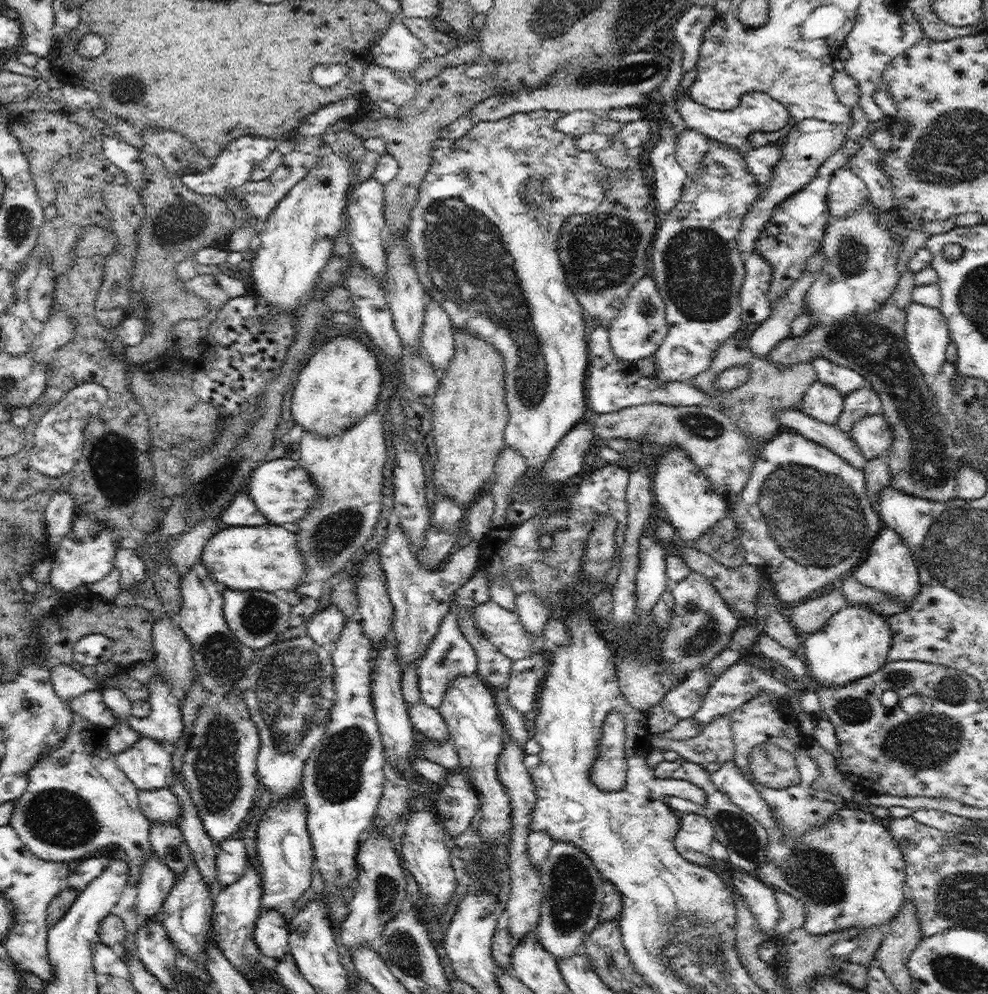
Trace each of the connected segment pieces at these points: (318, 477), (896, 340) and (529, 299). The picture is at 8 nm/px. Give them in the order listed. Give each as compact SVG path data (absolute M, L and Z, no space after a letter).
M376 409L364 417L356 427L350 428L350 431L344 432L340 437L328 439L311 433L304 433L301 437L299 444L301 457L298 461L300 466L310 474L312 482L320 490L320 495L316 499L316 505L310 507L297 524L300 529L296 531L294 540L304 558L305 567L300 586L308 586L312 582L322 582L336 575L344 575L346 562L352 560L356 552L373 536L382 503L387 500L386 496L382 495L384 479L382 466L386 464L386 454L388 454L388 446L386 446L388 438L384 435L384 423L382 424L383 412Z
M924 220L918 223L914 231L907 232L903 244L902 252L898 256L896 268L902 273L898 280L898 287L892 294L892 297L875 312L869 314L852 314L843 320L838 320L834 324L813 323L810 330L802 337L791 336L778 343L770 355L769 360L778 368L784 366L796 366L799 363L810 362L814 358L826 358L840 366L846 366L856 370L868 385L877 392L880 397L882 412L889 428L891 429L892 443L886 449L884 459L889 468L891 484L896 489L907 495L918 497L932 502L946 502L956 496L957 489L956 476L961 458L956 454L956 442L952 439L951 431L945 424L944 418L938 412L936 398L930 392L930 386L926 376L919 372L919 369L910 359L907 350L907 340L905 338L905 323L907 318L907 309L912 301L913 290L916 287L914 282L915 274L910 271L908 262L916 254L918 248L925 246L930 235L940 234L942 224L940 221Z
M556 110L516 112L516 114L496 121L478 121L466 135L454 142L442 138L436 139L432 146L432 162L419 186L418 202L412 209L411 220L408 231L406 231L406 242L408 242L410 254L414 258L416 274L418 274L418 280L426 295L441 305L454 329L465 331L473 338L492 344L491 346L502 356L506 374L506 383L504 383L506 406L508 406L509 412L508 428L504 432L505 446L518 449L526 459L528 469L525 479L520 482L521 485L526 485L530 479L536 479L536 469L546 463L562 438L578 426L579 419L584 416L587 409L587 390L585 388L587 376L585 372L587 372L588 366L588 342L584 323L586 313L567 284L564 266L558 254L557 242L564 221L570 215L588 214L597 210L608 194L608 190L602 188L606 170L602 164L598 164L594 154L577 148L576 138L578 136L568 136L554 128L554 121L560 115L564 115L564 112Z

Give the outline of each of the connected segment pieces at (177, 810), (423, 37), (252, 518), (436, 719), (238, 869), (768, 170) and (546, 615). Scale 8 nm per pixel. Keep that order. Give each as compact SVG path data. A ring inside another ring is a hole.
M170 789L140 791L139 806L152 824L175 824L179 828L178 822L183 816L182 802Z
M406 18L406 28L420 39L429 55L446 55L459 46L459 41L446 33L442 33L432 25L430 18Z
M245 491L238 492L230 502L230 506L221 512L222 518L218 520L228 527L262 526L268 522L267 518L256 508L254 500Z
M418 700L414 706L408 706L408 715L419 736L426 736L436 742L450 739L448 725L438 709Z
M241 839L224 840L216 854L216 877L222 885L234 884L244 876L248 864L248 852Z
M769 143L760 148L750 149L744 157L748 170L756 176L756 180L765 188L774 175L772 174L774 165L782 157L782 148L780 148L779 143Z
M524 592L516 596L516 612L520 624L526 632L530 632L534 638L544 634L547 621L550 618L549 608L538 596L532 592Z

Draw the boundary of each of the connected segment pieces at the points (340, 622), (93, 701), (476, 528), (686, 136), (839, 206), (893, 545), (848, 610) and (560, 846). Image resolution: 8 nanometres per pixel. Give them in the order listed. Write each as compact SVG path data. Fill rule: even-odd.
M331 602L329 606L320 610L320 613L312 615L306 624L305 634L310 636L316 644L333 649L342 635L346 620L344 613Z
M88 690L86 694L72 698L71 709L74 713L80 713L82 717L96 723L110 727L118 722L114 711L106 707L100 690Z
M487 490L466 508L465 517L467 520L467 534L473 541L480 541L485 534L492 529L492 515L495 510L495 502Z
M688 127L676 139L676 160L678 164L686 171L687 177L700 178L702 157L712 146L713 141L702 132Z
M844 166L836 169L832 175L826 197L832 216L844 217L862 207L869 198L869 192L864 181Z
M882 524L878 535L872 541L864 558L853 570L852 574L860 583L890 593L892 597L900 599L906 605L906 608L912 605L912 599L920 591L919 573L911 550L904 543L898 532L888 525Z
M862 603L848 604L836 611L818 631L808 633L804 640L804 659L820 685L842 685L868 676L880 669L892 644L892 631L886 617Z
M555 843L541 868L544 894L541 918L534 934L558 961L583 951L588 936L599 924L604 898L604 879L592 860L572 844Z

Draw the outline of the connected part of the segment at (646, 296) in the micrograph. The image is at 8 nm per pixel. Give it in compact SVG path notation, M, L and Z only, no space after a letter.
M650 272L642 277L628 292L617 316L606 325L614 357L624 363L636 364L638 360L654 356L667 336L669 325L665 320L665 307L655 282Z

